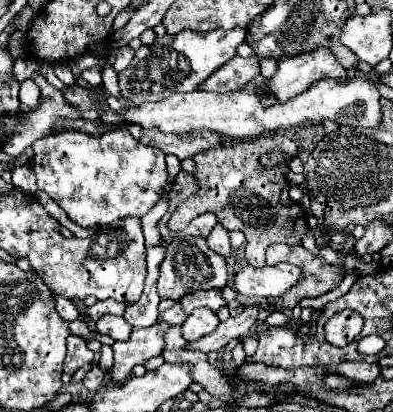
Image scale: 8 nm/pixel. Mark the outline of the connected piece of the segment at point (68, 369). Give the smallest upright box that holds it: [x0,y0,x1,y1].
[63,334,95,376]

